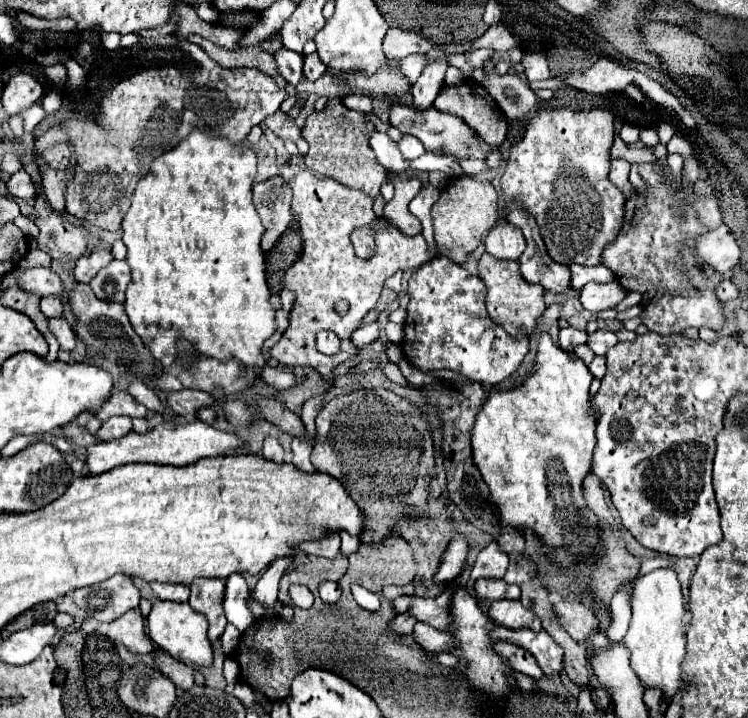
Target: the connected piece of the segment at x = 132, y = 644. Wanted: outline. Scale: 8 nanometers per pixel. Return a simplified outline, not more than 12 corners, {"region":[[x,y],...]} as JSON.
{"region":[[140,609],[108,625],[110,639],[132,653],[152,653]]}

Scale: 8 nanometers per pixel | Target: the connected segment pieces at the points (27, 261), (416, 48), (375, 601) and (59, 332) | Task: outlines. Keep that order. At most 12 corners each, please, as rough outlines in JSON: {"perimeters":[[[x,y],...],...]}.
{"perimeters":[[[30,249],[18,267],[50,267],[52,259],[48,253]],[[392,27],[382,41],[388,65],[422,53],[426,39]],[[354,584],[355,600],[362,608],[380,607],[378,594]],[[64,317],[50,319],[48,327],[60,349],[72,353],[76,345],[70,323]]]}

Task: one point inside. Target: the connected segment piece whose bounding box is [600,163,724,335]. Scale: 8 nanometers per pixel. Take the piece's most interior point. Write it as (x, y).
(647, 256)

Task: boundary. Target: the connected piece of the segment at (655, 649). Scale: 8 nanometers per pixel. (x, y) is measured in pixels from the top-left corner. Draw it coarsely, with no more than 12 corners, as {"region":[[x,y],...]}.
{"region":[[674,569],[634,583],[622,643],[634,673],[682,689],[684,597]]}

